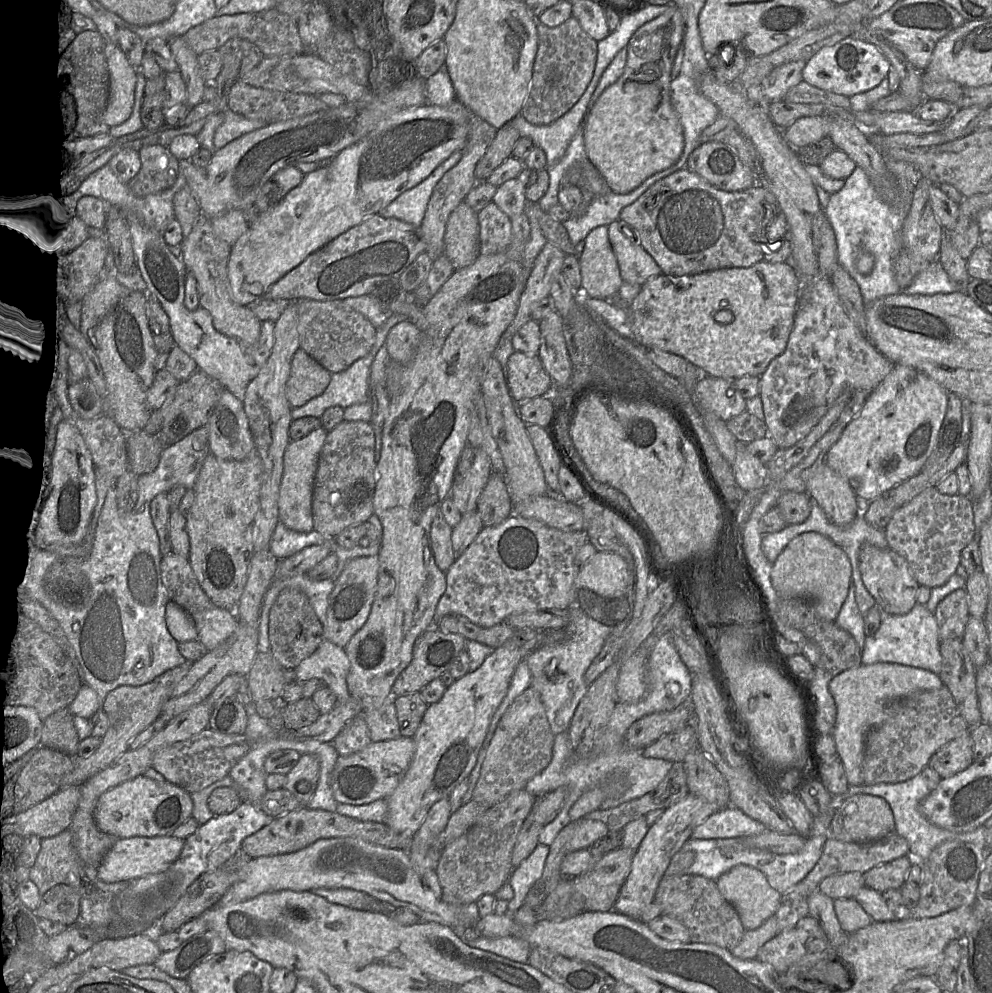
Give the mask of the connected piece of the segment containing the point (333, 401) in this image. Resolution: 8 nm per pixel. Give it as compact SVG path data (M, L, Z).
M391 314L386 319L386 321L376 328L376 337L375 342L371 348L371 351L364 357L357 359L353 362L347 369L337 372L331 373L331 380L326 387L326 389L318 396L310 399L304 405L291 408L291 419L295 420L304 416L313 416L316 418L320 418L324 411L331 406L341 406L342 408L346 408L348 406L359 404L366 402L370 399L370 384L369 384L369 376L370 376L370 366L375 357L377 351L384 344L386 336L389 330L399 322L409 320L403 314Z

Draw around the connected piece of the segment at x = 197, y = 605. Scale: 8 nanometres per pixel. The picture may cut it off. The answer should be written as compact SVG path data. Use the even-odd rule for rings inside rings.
M173 551L162 555L160 570L169 599L184 608L192 617L197 629L197 639L206 650L216 648L234 632L238 618L233 609L219 607L211 601L199 584L187 556L181 556Z

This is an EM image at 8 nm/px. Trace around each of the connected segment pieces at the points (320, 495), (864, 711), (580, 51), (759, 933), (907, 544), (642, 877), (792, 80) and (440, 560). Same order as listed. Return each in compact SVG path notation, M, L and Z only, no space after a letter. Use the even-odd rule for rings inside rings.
M342 420L327 432L313 480L313 529L334 538L345 528L365 523L373 514L376 485L375 436L370 422Z
M889 662L861 664L841 672L830 681L829 691L837 708L832 736L849 786L863 784L862 760L865 739L869 730L874 726L874 717L878 709L891 700L907 697L919 691L936 690L942 685L939 675L931 671Z
M573 16L556 27L548 27L537 22L537 34L538 49L534 60L530 89L520 114L531 124L548 125L563 116L585 92L594 73L598 41L582 29L579 21Z
M773 915L760 927L754 930L745 930L741 941L731 950L731 953L742 960L755 959L759 949L777 934L777 918Z
M930 487L897 508L884 528L888 547L905 558L919 585L935 588L956 573L962 550L976 538L973 499L960 494L940 493Z
M692 793L668 807L656 823L649 828L636 849L631 870L614 903L614 911L640 920L643 913L654 901L659 882L664 876L672 857L691 837L693 830L717 811L719 811L717 806Z
M804 60L782 64L763 79L761 87L770 103L783 100L792 87L803 81L802 70L805 64Z
M438 509L430 527L430 546L435 564L444 573L456 560L451 541L452 532L453 528Z

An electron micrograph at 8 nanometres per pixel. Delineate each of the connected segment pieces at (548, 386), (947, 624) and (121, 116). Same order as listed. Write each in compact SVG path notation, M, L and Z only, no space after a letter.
M515 351L508 360L506 383L516 402L551 393L553 381L538 355Z
M966 588L957 589L947 595L934 612L939 640L963 639L970 618Z
M105 43L104 55L109 74L109 92L102 122L112 127L124 122L131 113L137 69L130 65L115 43Z

